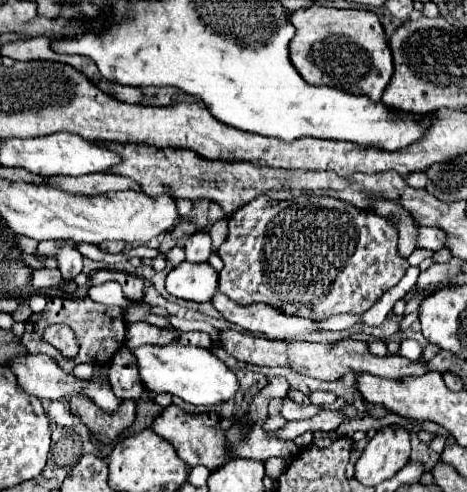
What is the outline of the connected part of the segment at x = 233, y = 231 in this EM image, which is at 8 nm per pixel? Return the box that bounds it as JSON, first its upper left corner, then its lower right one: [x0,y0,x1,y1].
[217,196,409,320]

